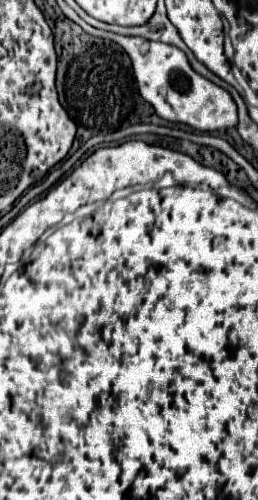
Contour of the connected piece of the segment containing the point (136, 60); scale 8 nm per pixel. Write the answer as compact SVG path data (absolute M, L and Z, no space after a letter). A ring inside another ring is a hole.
M116 33L102 35L102 39L112 39L130 55L134 65L134 77L138 81L140 95L156 109L156 113L172 123L184 123L198 131L226 131L228 127L236 127L236 103L232 101L230 93L222 87L214 85L212 81L198 75L186 55L166 43L154 43L142 37L124 37Z

